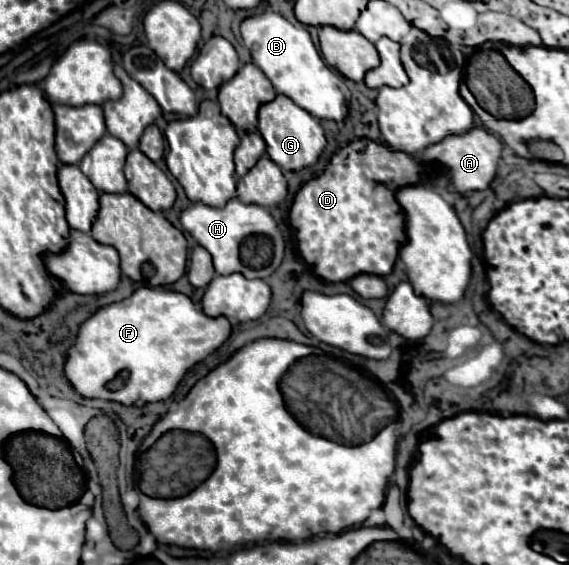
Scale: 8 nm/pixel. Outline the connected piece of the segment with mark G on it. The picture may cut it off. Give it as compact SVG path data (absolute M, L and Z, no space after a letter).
M277 95L273 101L261 105L259 109L259 133L267 143L267 155L281 167L289 171L299 171L303 167L313 165L321 151L325 149L323 127L315 117L311 117L305 109L295 105L289 97Z

